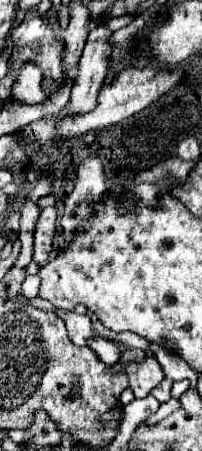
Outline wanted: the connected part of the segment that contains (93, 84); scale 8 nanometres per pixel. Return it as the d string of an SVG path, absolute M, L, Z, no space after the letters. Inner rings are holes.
M99 23L87 37L87 45L83 49L83 57L79 61L79 73L75 77L71 99L59 111L59 115L79 115L91 111L97 105L97 91L105 81L105 69L109 61L109 37L111 31L105 23Z

